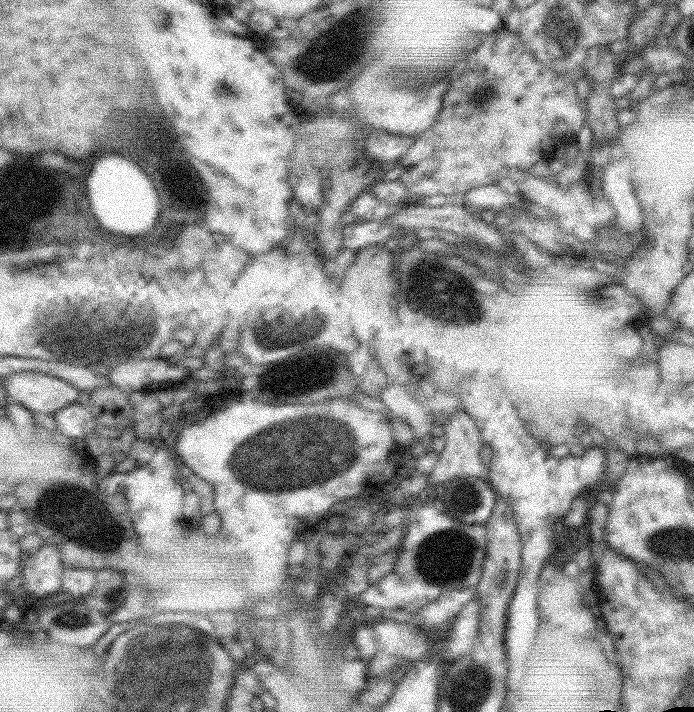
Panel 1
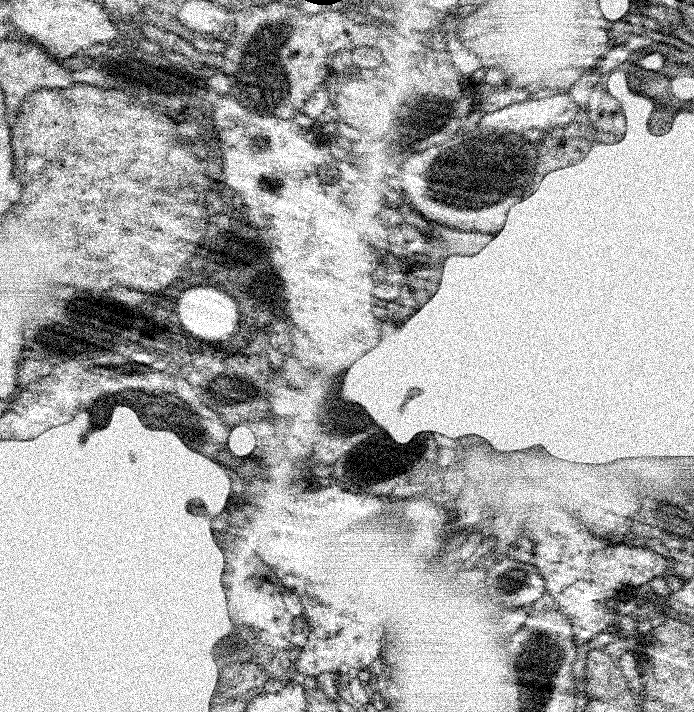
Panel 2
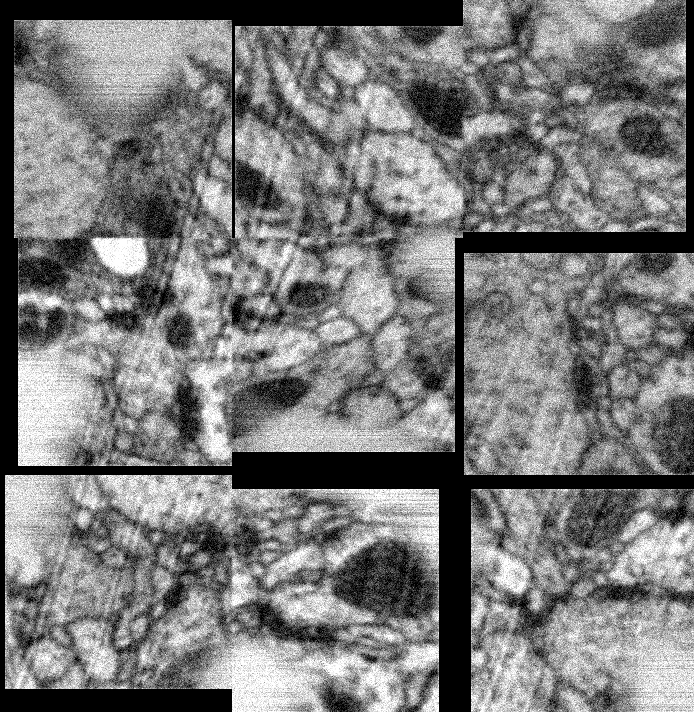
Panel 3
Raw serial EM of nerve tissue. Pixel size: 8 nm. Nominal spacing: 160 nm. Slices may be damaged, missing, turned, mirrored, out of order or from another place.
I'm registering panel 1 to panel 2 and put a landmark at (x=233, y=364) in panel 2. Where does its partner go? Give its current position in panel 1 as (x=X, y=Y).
(x=146, y=258)

